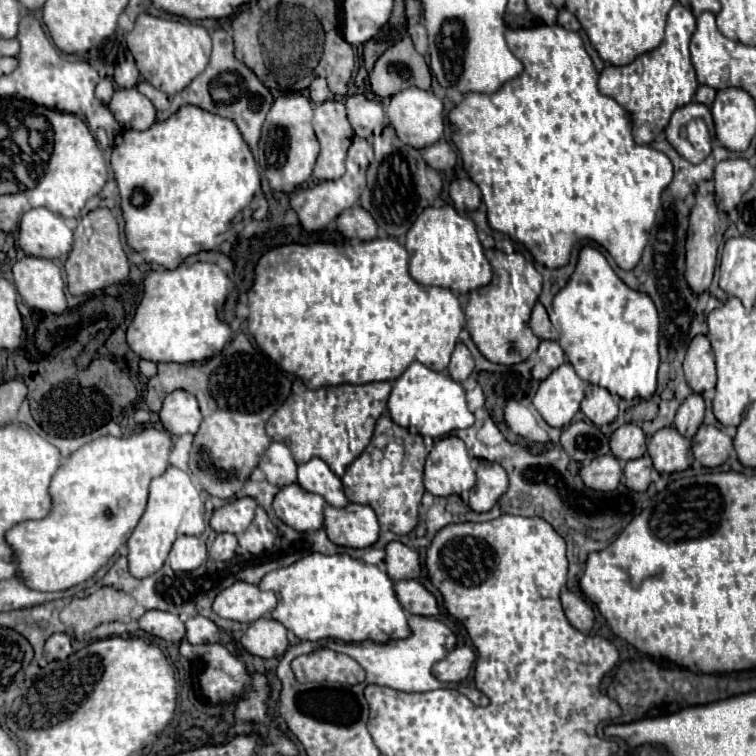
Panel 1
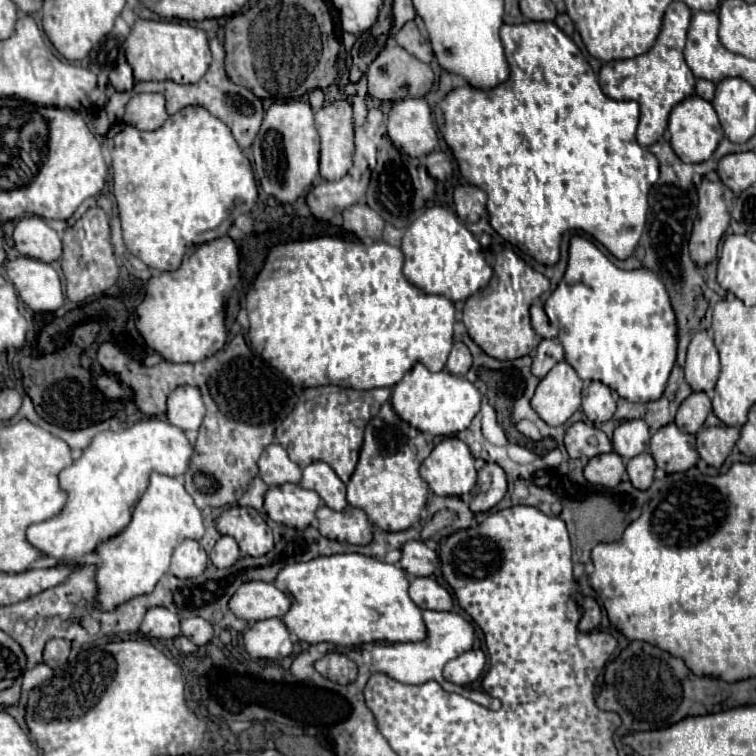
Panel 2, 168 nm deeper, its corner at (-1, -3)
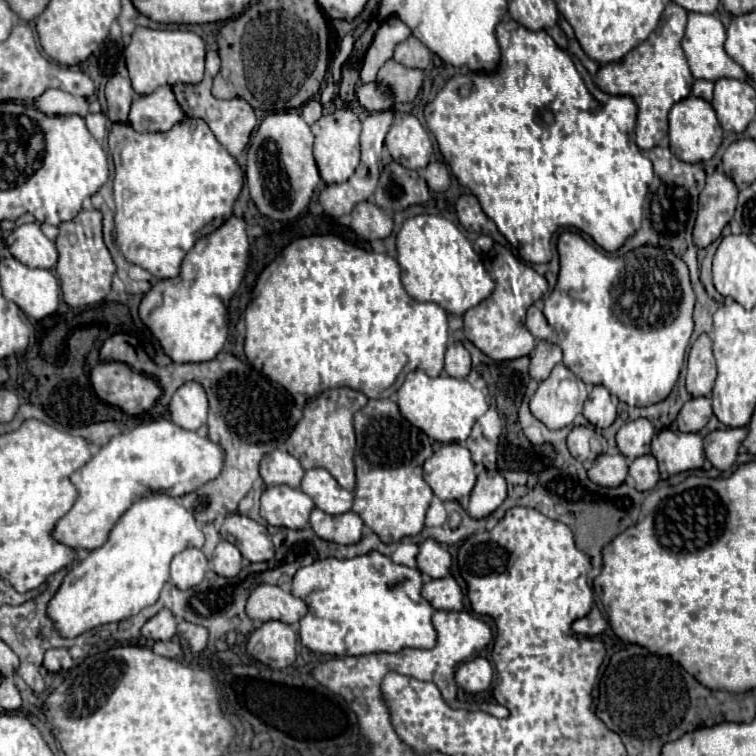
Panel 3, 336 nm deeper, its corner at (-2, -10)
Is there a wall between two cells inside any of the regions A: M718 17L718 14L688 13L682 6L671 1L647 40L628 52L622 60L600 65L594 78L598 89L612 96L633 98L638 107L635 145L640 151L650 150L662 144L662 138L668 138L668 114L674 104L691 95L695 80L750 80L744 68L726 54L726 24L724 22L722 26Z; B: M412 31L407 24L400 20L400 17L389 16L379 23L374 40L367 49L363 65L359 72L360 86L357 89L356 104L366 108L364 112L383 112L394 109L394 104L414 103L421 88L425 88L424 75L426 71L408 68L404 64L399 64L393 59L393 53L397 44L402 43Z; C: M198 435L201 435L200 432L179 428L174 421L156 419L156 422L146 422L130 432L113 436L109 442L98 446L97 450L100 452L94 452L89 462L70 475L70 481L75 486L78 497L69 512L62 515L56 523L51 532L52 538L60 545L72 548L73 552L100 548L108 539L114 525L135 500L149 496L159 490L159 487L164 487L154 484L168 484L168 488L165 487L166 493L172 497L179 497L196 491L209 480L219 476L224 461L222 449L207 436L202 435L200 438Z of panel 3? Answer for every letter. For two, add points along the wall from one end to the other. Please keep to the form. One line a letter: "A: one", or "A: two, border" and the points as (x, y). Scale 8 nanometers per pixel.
A: two, border (688, 13), (680, 44), (689, 72), (695, 79)
B: two, border (392, 59), (388, 59), (379, 68), (372, 81), (360, 84)
C: one

